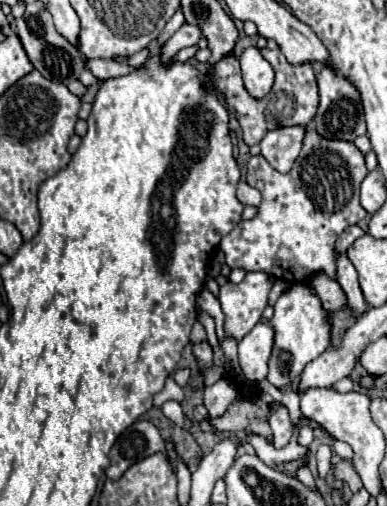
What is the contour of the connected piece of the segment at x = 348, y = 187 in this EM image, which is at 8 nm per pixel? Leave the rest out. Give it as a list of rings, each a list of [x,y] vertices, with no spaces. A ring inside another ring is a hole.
[[[306,126],[306,136],[304,136],[302,152],[300,152],[300,156],[298,156],[298,160],[296,160],[296,164],[294,164],[294,168],[292,168],[290,172],[282,174],[282,172],[270,168],[268,160],[266,160],[262,154],[252,156],[252,158],[248,160],[246,182],[248,182],[250,186],[254,186],[256,190],[260,190],[260,194],[262,194],[262,204],[258,206],[258,214],[256,214],[252,220],[240,222],[230,234],[226,234],[226,236],[222,238],[220,248],[222,248],[222,252],[226,254],[226,264],[228,264],[230,268],[244,268],[246,272],[258,270],[258,272],[276,276],[276,278],[286,280],[286,282],[306,282],[314,272],[324,272],[324,274],[328,274],[330,278],[334,278],[334,276],[336,276],[336,256],[334,256],[334,242],[336,242],[336,238],[342,234],[344,228],[348,228],[348,226],[352,226],[352,224],[358,224],[362,218],[366,218],[366,210],[360,206],[360,182],[364,180],[366,174],[368,174],[368,170],[366,170],[366,164],[364,164],[364,156],[362,156],[362,152],[354,146],[354,142],[346,142],[346,140],[326,140],[326,138],[318,136],[318,132],[316,132],[312,126]]]

